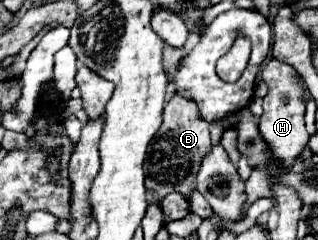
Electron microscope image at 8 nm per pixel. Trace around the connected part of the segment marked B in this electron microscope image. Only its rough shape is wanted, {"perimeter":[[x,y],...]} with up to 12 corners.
{"perimeter":[[173,94],[145,160],[159,204],[195,190],[211,152],[209,124]]}

